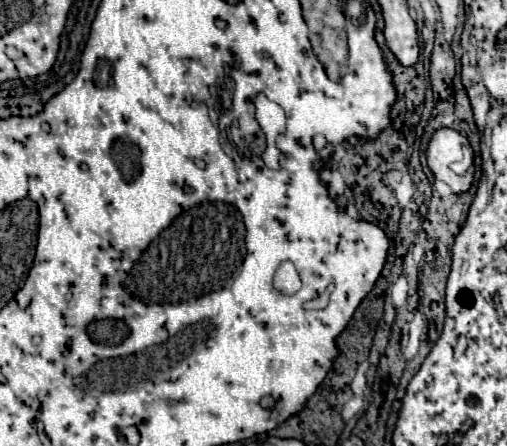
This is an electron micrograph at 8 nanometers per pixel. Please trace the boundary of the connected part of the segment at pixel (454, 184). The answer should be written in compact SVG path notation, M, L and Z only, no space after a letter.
M438 129L428 145L428 165L434 173L436 179L448 183L448 187L456 193L462 195L472 187L474 173L468 173L464 177L456 175L450 171L450 163L462 161L462 147L468 145L468 139L460 135L454 129Z

